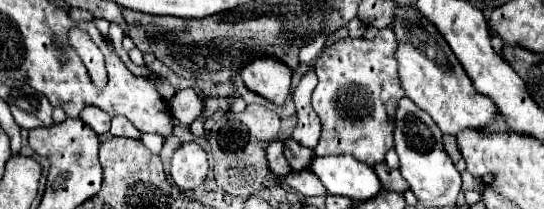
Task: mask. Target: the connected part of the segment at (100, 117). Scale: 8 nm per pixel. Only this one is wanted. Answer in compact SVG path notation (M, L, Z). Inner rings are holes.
M93 105L85 107L85 109L79 113L79 119L85 121L85 125L89 125L95 133L107 133L107 131L109 131L111 117L109 117L105 111L101 111L101 109L93 107Z

